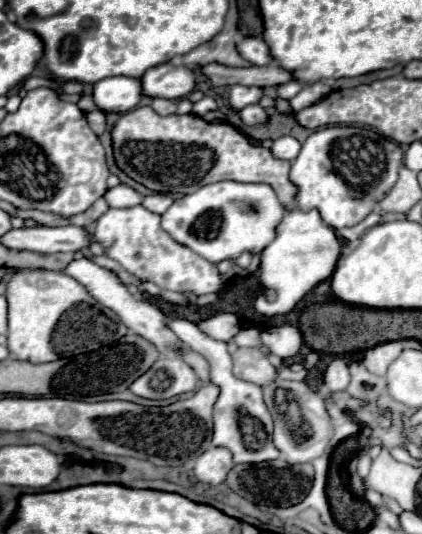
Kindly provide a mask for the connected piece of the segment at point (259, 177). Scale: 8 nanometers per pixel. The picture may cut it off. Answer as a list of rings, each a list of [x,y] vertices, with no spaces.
[[[137,107],[117,119],[111,129],[111,141],[117,167],[155,193],[193,193],[203,185],[223,179],[267,183],[285,209],[293,209],[297,187],[289,181],[291,163],[275,159],[261,145],[253,145],[229,123],[207,123],[191,113],[161,117],[151,107]]]

